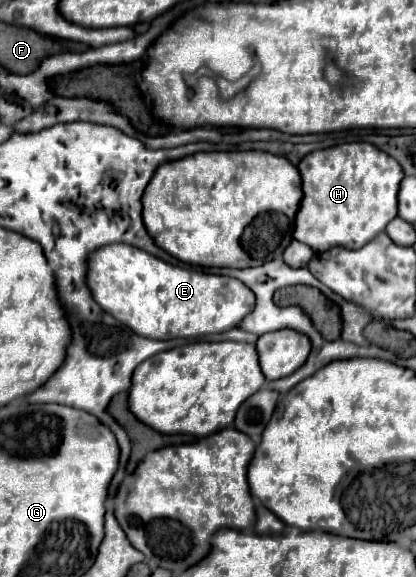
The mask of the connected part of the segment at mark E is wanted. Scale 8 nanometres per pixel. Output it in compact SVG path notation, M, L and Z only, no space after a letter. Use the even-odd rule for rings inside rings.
M124 242L106 244L90 254L86 284L92 292L92 298L102 306L104 312L114 316L118 322L126 324L140 336L154 340L200 338L208 334L220 334L236 328L242 316L246 316L246 312L252 312L254 308L254 294L240 280L178 268Z

